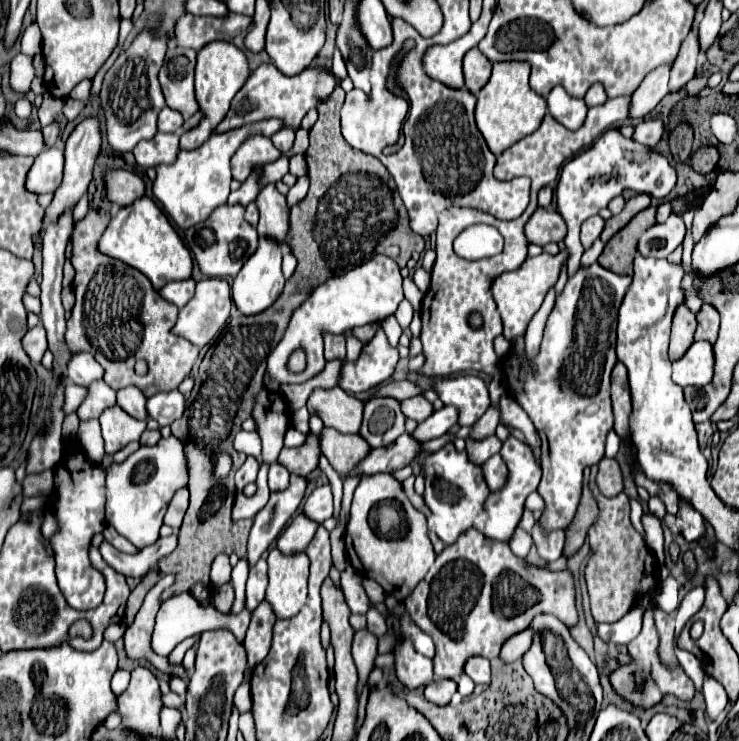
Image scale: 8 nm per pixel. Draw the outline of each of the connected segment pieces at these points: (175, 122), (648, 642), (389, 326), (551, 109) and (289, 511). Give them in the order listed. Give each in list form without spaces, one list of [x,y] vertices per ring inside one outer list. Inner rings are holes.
[[[162,108],[162,112],[158,114],[158,132],[180,132],[182,124],[184,120],[180,112],[172,108]]]
[[[644,624],[640,636],[628,644],[628,654],[632,660],[626,666],[618,666],[616,672],[610,672],[610,676],[608,676],[612,688],[618,696],[628,700],[632,706],[638,706],[644,710],[658,704],[662,700],[662,696],[666,696],[666,694],[674,694],[682,702],[690,702],[694,698],[694,684],[684,674],[684,670],[682,668],[666,668],[660,662],[658,642],[660,640],[658,640],[656,628],[650,624]]]
[[[388,316],[388,318],[382,322],[382,328],[384,328],[386,336],[388,336],[390,346],[396,348],[396,346],[398,346],[398,340],[400,340],[400,336],[402,336],[402,328],[400,328],[396,316]]]
[[[560,86],[552,88],[552,92],[543,97],[547,100],[548,112],[554,116],[554,120],[564,124],[568,130],[576,130],[580,128],[580,124],[584,124],[584,118],[588,112],[588,106],[584,100],[570,96]]]
[[[290,476],[290,486],[284,492],[270,494],[268,504],[256,514],[250,532],[246,554],[250,566],[258,562],[262,550],[268,550],[270,542],[282,532],[288,518],[292,518],[292,514],[296,512],[296,508],[304,498],[304,490],[306,490],[306,480],[298,476]]]

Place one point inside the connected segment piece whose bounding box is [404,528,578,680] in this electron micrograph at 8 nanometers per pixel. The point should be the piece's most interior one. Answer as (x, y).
(477, 594)

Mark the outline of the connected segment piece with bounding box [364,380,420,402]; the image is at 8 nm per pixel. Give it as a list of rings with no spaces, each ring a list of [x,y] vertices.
[[[402,380],[402,382],[386,382],[374,394],[370,394],[364,402],[368,402],[370,398],[376,398],[376,396],[390,396],[390,398],[396,398],[396,400],[404,400],[408,396],[418,396],[418,394],[420,394],[420,388],[414,386],[408,380]]]

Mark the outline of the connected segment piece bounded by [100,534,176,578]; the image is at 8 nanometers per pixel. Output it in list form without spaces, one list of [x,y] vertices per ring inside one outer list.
[[[176,534],[168,536],[168,538],[158,538],[156,544],[142,548],[138,554],[130,556],[124,552],[118,552],[114,546],[110,546],[108,542],[102,542],[100,552],[102,558],[120,574],[124,574],[126,578],[144,578],[148,572],[158,568],[158,562],[168,556],[172,550],[176,548]]]

